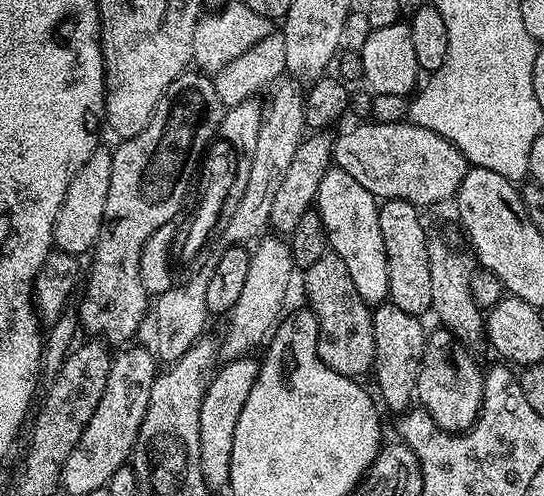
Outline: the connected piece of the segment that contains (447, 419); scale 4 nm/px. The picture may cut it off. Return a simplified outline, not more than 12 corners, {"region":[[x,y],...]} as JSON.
{"region":[[454,333],[425,338],[415,401],[448,433],[481,414],[485,379]]}

